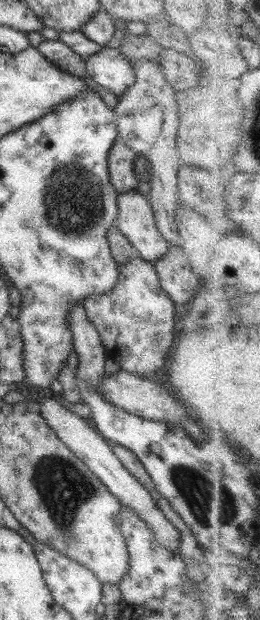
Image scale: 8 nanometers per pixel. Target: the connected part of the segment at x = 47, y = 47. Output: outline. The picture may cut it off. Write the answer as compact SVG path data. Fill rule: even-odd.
M43 40L35 48L63 73L73 75L81 80L87 80L85 60L60 40Z

